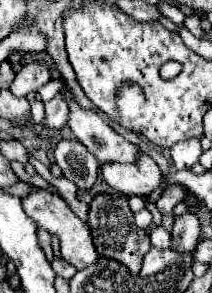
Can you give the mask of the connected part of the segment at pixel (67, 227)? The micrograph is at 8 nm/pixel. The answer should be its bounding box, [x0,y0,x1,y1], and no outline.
[21,185,99,271]

